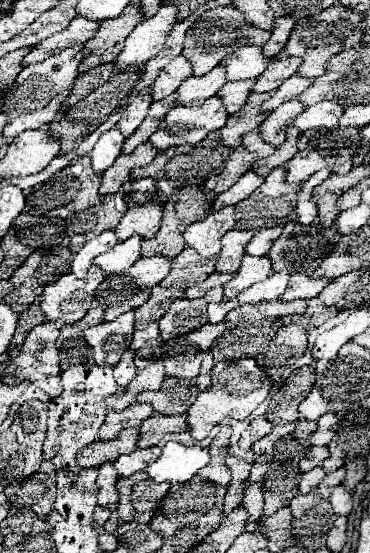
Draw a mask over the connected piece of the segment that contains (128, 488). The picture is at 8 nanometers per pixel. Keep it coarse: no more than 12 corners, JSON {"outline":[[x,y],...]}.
{"outline":[[147,471],[117,481],[121,499],[111,517],[151,525],[175,485],[155,483]]}

